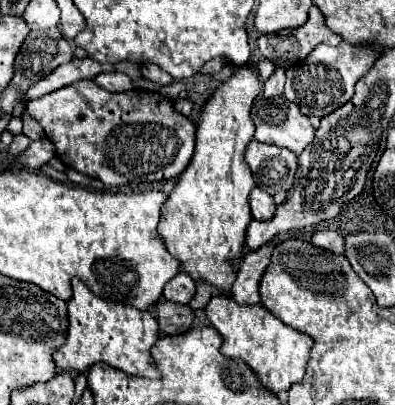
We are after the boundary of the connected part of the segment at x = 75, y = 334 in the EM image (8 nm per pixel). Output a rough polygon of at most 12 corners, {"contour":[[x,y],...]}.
{"contour":[[77,277],[53,361],[159,377],[149,309],[93,295]]}

